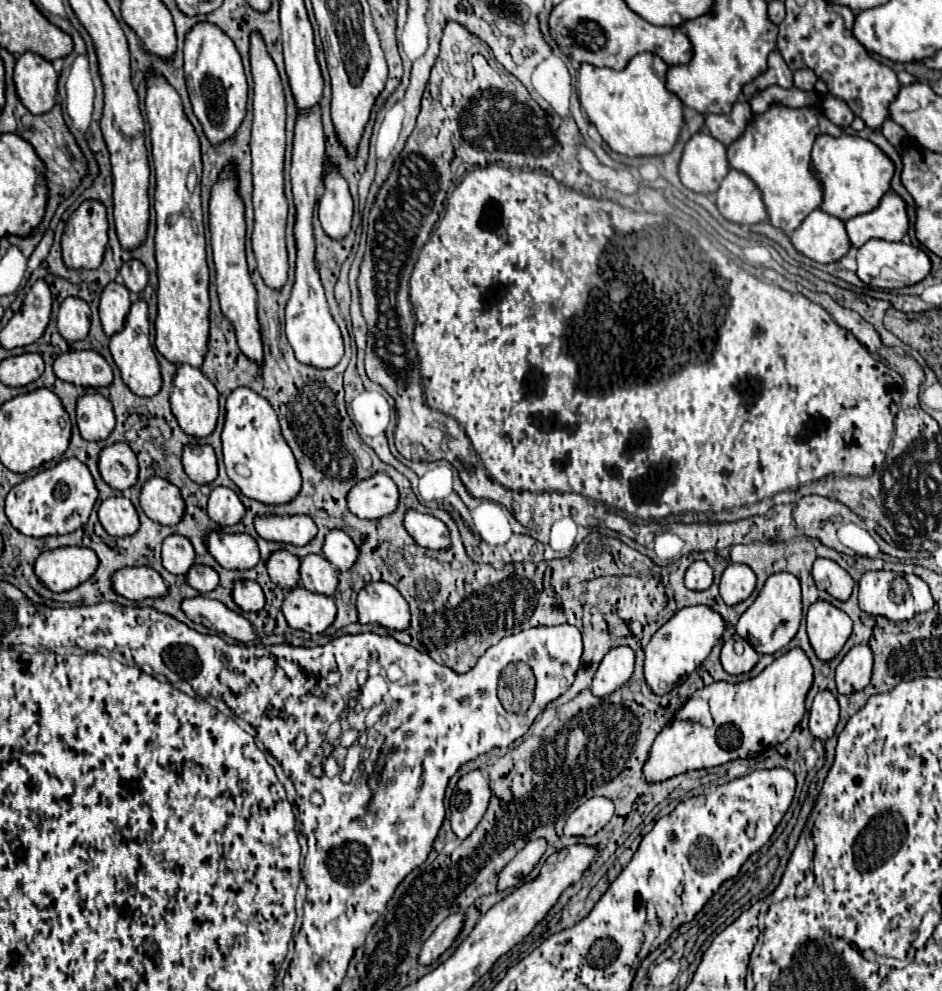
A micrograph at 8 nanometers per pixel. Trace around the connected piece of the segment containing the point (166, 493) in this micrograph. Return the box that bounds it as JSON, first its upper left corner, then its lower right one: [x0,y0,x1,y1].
[140,477,184,525]

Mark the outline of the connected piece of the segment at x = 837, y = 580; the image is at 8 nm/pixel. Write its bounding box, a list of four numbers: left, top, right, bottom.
[812,557,854,601]

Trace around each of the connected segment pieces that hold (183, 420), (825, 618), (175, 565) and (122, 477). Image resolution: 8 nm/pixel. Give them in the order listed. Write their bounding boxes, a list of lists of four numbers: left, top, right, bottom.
[[170,365,220,439],[808,601,852,661],[162,535,196,575],[100,443,138,491]]

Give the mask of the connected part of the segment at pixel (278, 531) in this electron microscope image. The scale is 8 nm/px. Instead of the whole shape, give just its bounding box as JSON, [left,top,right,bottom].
[256,515,318,547]

